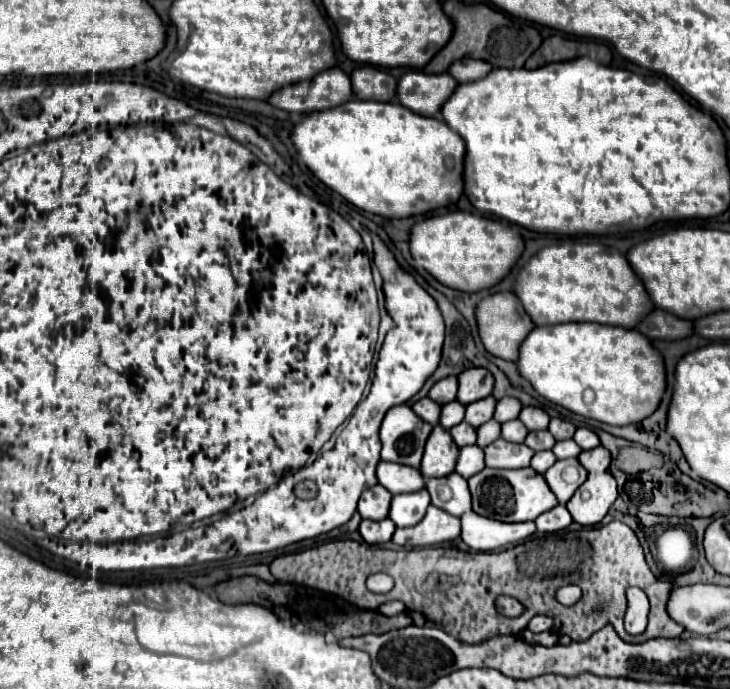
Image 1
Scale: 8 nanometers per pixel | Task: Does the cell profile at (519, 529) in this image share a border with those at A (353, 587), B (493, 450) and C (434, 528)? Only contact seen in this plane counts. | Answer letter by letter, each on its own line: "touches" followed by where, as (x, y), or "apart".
A: touches (505, 547)
B: apart
C: touches (460, 526)

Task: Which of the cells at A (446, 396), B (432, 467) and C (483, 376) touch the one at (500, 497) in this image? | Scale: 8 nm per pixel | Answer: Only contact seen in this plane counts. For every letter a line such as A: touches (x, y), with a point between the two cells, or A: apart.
A: apart
B: apart
C: apart

